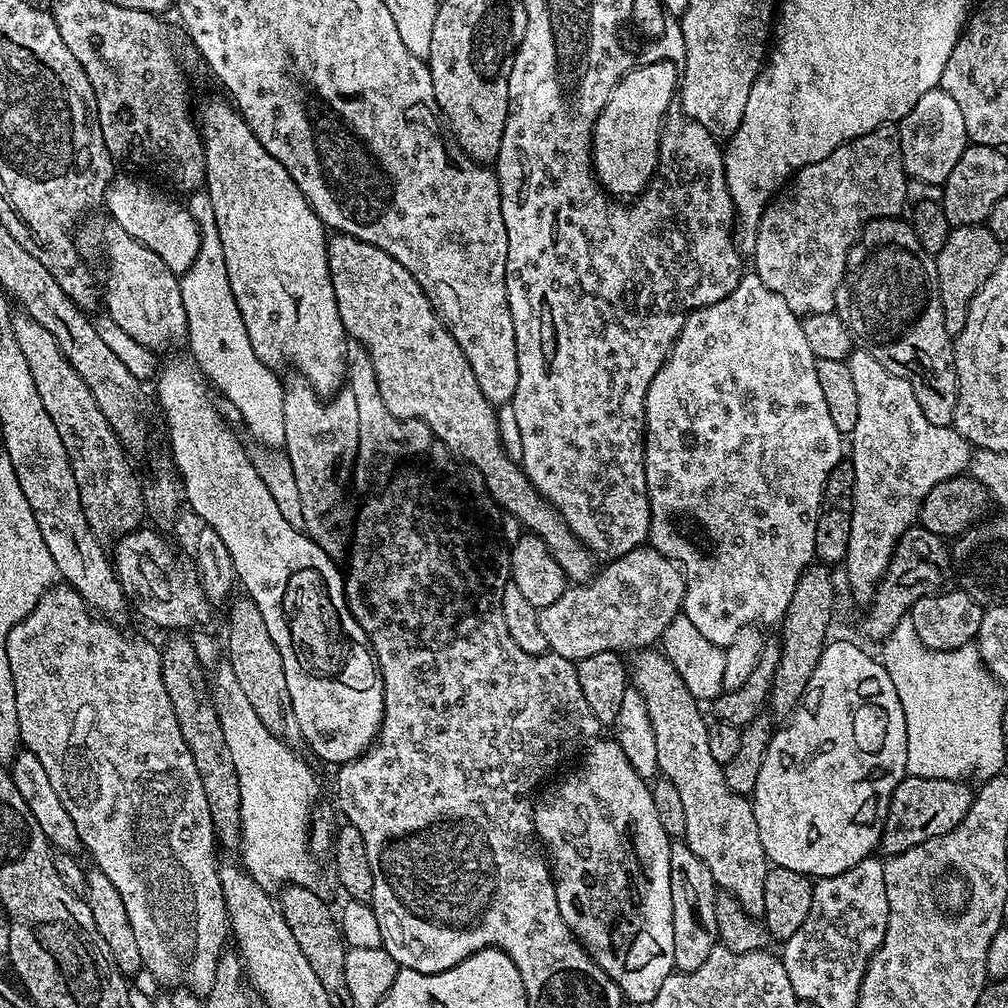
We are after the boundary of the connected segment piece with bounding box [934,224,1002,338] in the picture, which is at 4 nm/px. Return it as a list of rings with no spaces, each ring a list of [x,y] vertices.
[[[971,224],[952,228],[946,238],[946,246],[935,253],[936,273],[938,274],[938,294],[942,302],[942,322],[949,336],[956,337],[966,326],[966,314],[970,314],[972,296],[978,294],[982,282],[994,274],[1002,255],[1002,242],[990,234],[984,224]]]

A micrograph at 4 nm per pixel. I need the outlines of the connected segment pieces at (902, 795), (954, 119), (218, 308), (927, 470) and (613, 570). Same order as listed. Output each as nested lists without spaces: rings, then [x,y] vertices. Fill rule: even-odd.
[[[905,775],[890,798],[890,806],[884,823],[884,833],[880,839],[880,848],[885,857],[897,856],[930,838],[946,835],[966,814],[972,805],[973,789],[959,780],[935,780],[921,776]]]
[[[938,86],[914,102],[914,110],[898,122],[898,135],[905,172],[913,181],[936,185],[943,185],[944,180],[950,178],[950,170],[954,170],[970,143],[957,102]]]
[[[197,190],[187,197],[186,207],[200,231],[198,254],[180,276],[182,306],[186,306],[188,327],[186,345],[192,351],[191,359],[205,381],[236,407],[249,432],[260,443],[268,450],[283,449],[286,438],[286,414],[282,414],[284,386],[281,377],[267,368],[262,358],[254,354],[254,346],[250,346],[246,322],[242,322],[238,302],[234,302],[234,290],[230,290],[226,258],[222,255],[222,238],[214,218],[214,202],[210,202],[207,191]]]
[[[867,350],[853,351],[846,363],[850,370],[850,378],[854,382],[854,391],[858,393],[858,426],[854,426],[854,430],[850,433],[850,463],[854,466],[854,498],[852,499],[852,517],[850,518],[850,546],[846,558],[842,562],[842,568],[848,571],[848,584],[852,587],[853,598],[868,602],[876,595],[876,590],[883,581],[888,563],[891,562],[892,555],[896,553],[897,542],[906,534],[908,528],[913,527],[919,521],[920,507],[927,494],[938,483],[961,475],[971,465],[974,448],[966,438],[962,438],[962,434],[956,432],[955,428],[934,426],[934,422],[930,422],[930,418],[926,418],[926,414],[922,414],[922,406],[918,406],[918,398],[914,398],[914,390],[908,388],[906,378],[898,378],[894,374],[890,374],[890,370],[886,370],[886,366],[882,366],[882,362],[878,362],[878,358],[874,358]]]
[[[641,546],[616,560],[607,561],[591,580],[569,586],[558,602],[550,602],[550,606],[539,609],[538,624],[546,637],[548,652],[554,656],[578,662],[582,658],[590,658],[590,654],[603,652],[632,654],[653,647],[663,637],[666,626],[670,626],[670,622],[681,615],[685,594],[686,580],[680,565],[666,559],[651,546]]]

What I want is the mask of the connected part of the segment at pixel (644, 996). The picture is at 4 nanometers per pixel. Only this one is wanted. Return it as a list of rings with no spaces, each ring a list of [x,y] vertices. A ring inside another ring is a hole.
[[[600,738],[596,744],[584,756],[584,761],[573,770],[569,776],[564,776],[544,797],[535,801],[532,809],[532,821],[536,824],[537,837],[546,849],[547,859],[550,861],[550,871],[556,882],[556,897],[558,898],[558,910],[562,910],[562,918],[566,926],[576,935],[577,940],[583,944],[592,960],[612,981],[620,987],[625,1001],[633,1000],[636,1004],[651,1005],[652,1000],[662,990],[662,982],[674,971],[674,914],[670,902],[670,850],[672,844],[660,822],[657,811],[654,810],[654,798],[649,781],[643,780],[626,762],[626,754],[617,746],[615,739]]]

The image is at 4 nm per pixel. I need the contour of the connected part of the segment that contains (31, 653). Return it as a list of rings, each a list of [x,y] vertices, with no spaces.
[[[60,582],[44,592],[38,606],[34,606],[34,610],[30,610],[30,614],[26,614],[26,618],[10,630],[6,638],[6,658],[10,658],[10,674],[14,674],[20,743],[27,751],[36,755],[38,762],[42,762],[62,806],[66,806],[70,818],[74,818],[81,845],[86,852],[88,848],[92,855],[91,863],[100,868],[102,874],[106,874],[106,878],[114,882],[118,894],[122,894],[122,902],[126,906],[126,914],[130,914],[130,927],[134,929],[134,939],[138,942],[138,951],[144,959],[146,972],[164,984],[172,984],[173,989],[186,988],[190,992],[206,994],[214,986],[218,962],[226,951],[224,943],[230,940],[228,911],[222,898],[220,864],[216,860],[218,841],[212,825],[210,806],[206,802],[206,790],[202,790],[202,778],[194,767],[190,746],[186,738],[182,738],[182,730],[178,728],[178,714],[174,714],[170,694],[166,692],[162,680],[160,648],[152,644],[144,645],[140,640],[127,640],[120,632],[112,636],[111,627],[113,628],[111,623],[93,615],[87,602],[75,590]]]

